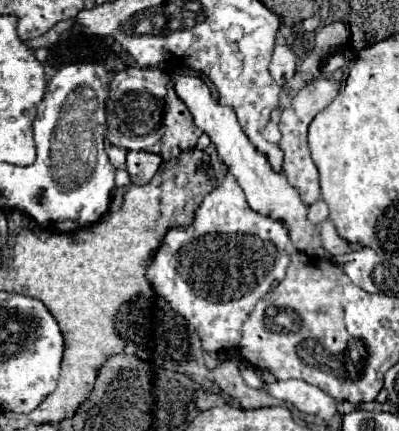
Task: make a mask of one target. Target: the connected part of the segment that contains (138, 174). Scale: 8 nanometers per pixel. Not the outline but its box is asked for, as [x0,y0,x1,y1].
[127,152,161,184]

